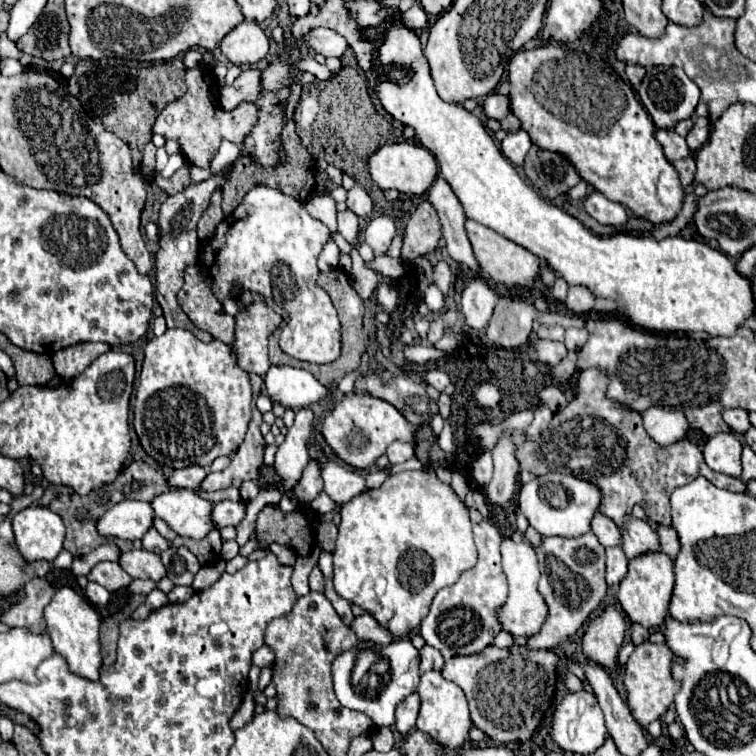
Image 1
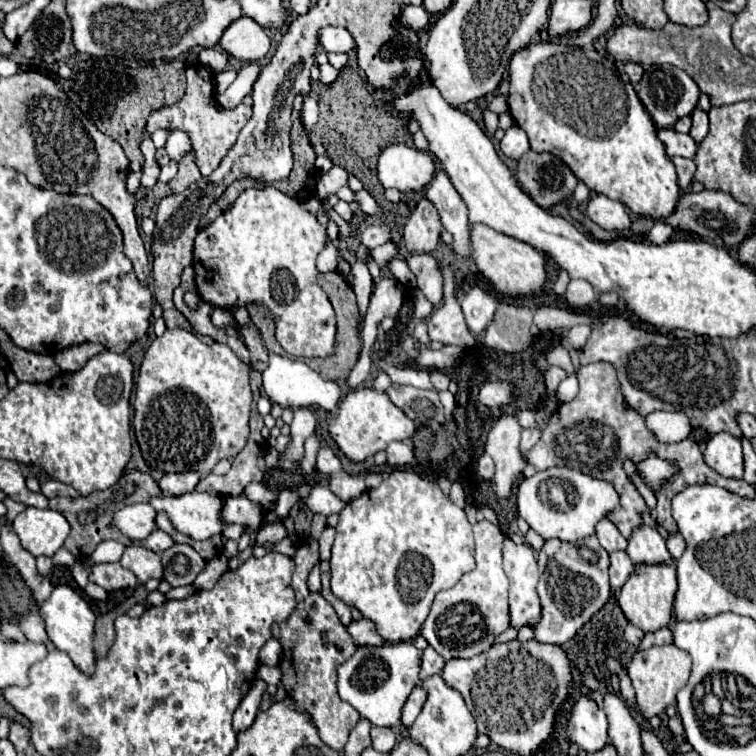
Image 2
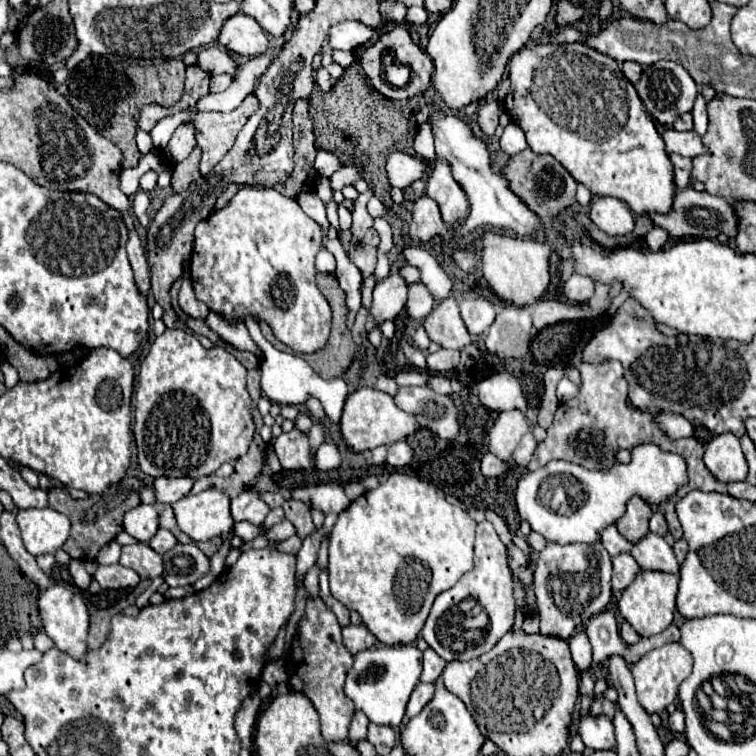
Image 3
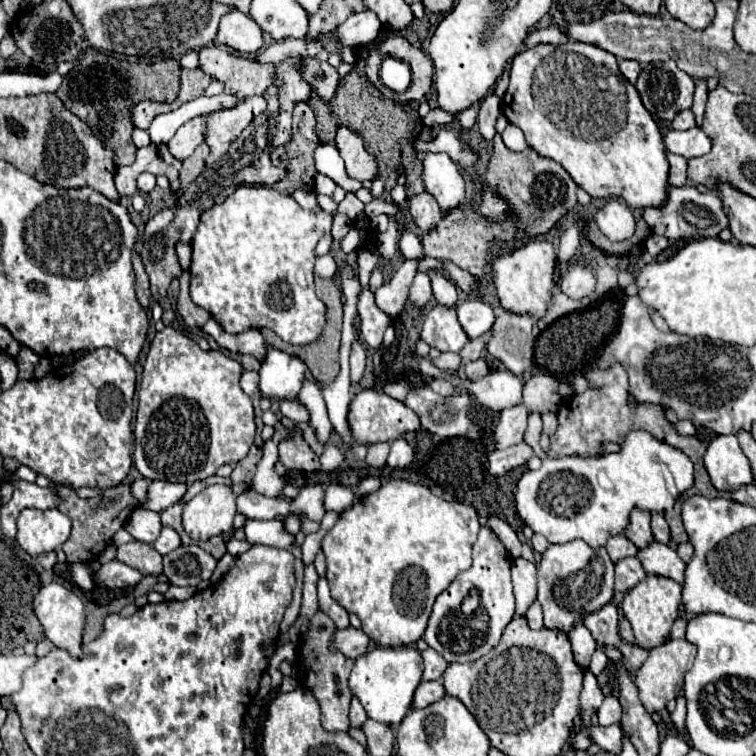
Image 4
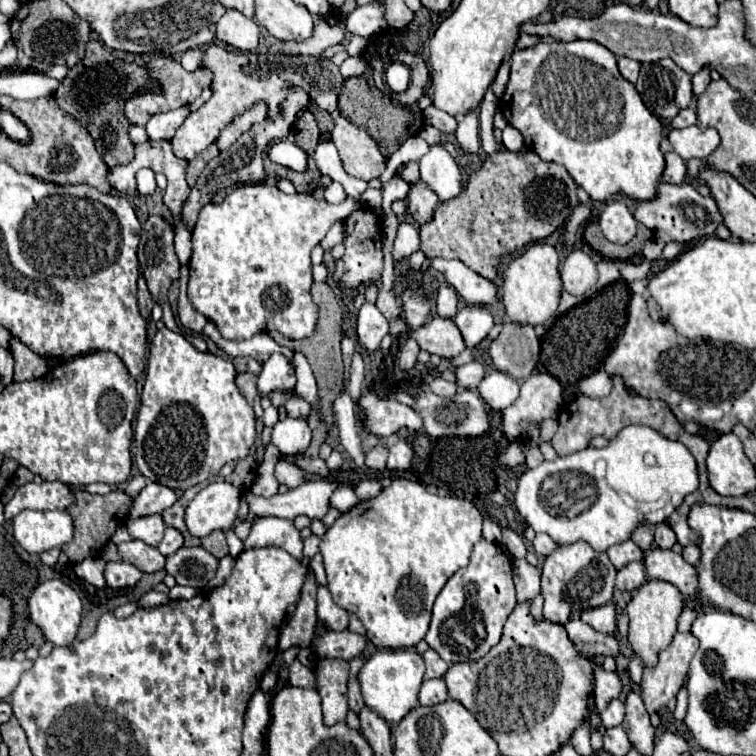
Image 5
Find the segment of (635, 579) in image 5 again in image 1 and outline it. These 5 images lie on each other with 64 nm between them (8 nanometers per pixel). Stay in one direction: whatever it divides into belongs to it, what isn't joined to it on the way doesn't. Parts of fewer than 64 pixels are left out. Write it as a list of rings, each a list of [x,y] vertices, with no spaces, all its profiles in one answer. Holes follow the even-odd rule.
[[[606,548],[606,582],[608,586],[618,586],[620,580],[626,576],[628,560],[622,548]]]

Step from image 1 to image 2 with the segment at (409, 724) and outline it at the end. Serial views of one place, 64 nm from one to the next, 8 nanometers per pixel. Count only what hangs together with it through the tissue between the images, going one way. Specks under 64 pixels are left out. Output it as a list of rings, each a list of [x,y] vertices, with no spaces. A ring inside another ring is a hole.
[[[416,686],[416,688],[412,690],[410,698],[406,700],[404,708],[402,708],[402,718],[400,718],[400,722],[402,722],[404,728],[410,728],[410,726],[414,724],[416,716],[420,714],[420,710],[422,710],[422,706],[424,706],[424,700],[426,700],[426,692],[422,690],[422,686]]]

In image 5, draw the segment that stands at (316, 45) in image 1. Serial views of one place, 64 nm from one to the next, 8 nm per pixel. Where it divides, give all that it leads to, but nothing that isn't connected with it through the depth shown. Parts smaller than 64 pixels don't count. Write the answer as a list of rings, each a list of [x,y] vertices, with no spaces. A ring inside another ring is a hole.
[[[368,4],[356,8],[346,20],[344,20],[344,30],[352,36],[362,36],[370,40],[372,36],[380,34],[386,30],[386,20],[384,20],[384,10],[382,4]]]

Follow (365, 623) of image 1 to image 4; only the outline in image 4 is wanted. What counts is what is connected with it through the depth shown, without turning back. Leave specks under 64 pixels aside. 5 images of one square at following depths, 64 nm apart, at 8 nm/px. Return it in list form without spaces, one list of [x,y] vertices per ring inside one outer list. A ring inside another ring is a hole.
[[[352,626],[338,630],[334,636],[334,648],[340,650],[348,658],[362,656],[368,650],[368,644],[370,644],[370,638],[362,630]]]

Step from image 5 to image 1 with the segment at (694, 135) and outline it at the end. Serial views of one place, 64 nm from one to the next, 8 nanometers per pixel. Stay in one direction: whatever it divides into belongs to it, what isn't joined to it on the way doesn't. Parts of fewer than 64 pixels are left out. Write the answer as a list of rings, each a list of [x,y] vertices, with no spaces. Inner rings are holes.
[[[656,130],[654,136],[660,142],[660,146],[664,148],[664,156],[666,156],[668,162],[674,162],[674,160],[690,156],[686,140],[680,134],[676,134],[674,130]]]

